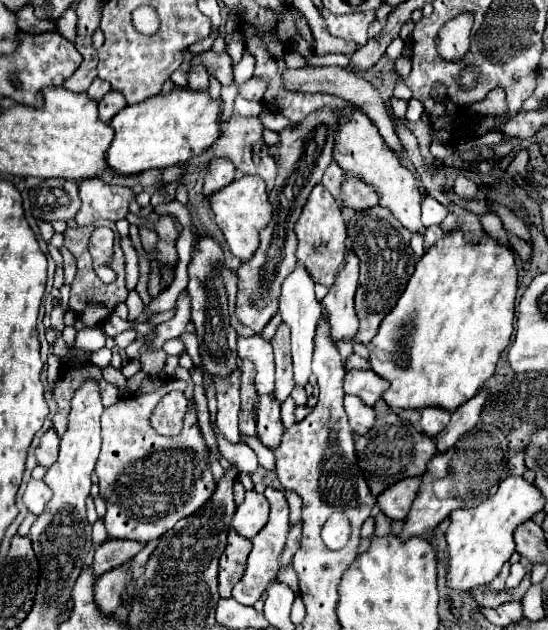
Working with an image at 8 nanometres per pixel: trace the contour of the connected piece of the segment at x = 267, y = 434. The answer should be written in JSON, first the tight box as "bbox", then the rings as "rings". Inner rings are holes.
{"bbox":[256,394,284,448],"rings":[[[264,394],[258,398],[256,426],[258,426],[258,438],[262,440],[264,446],[276,448],[280,444],[284,426],[280,422],[280,402],[276,402],[272,394]]]}

